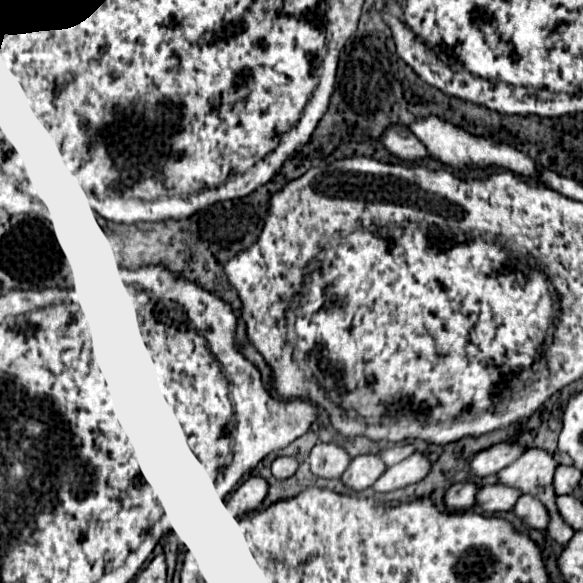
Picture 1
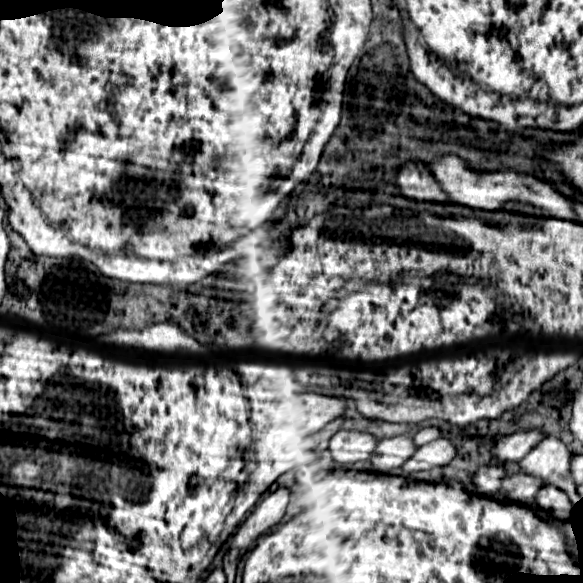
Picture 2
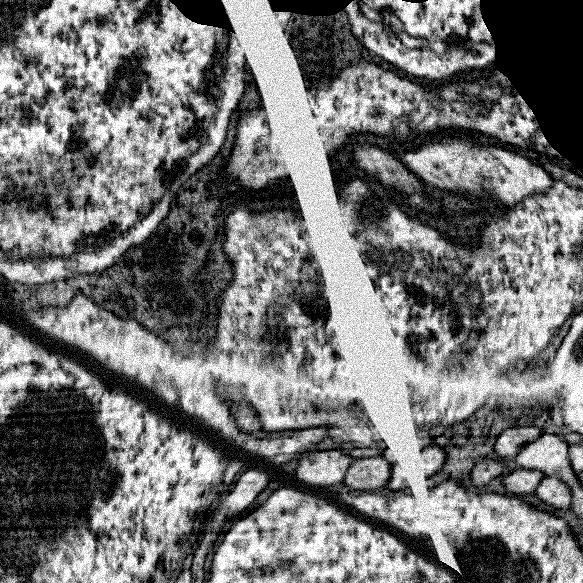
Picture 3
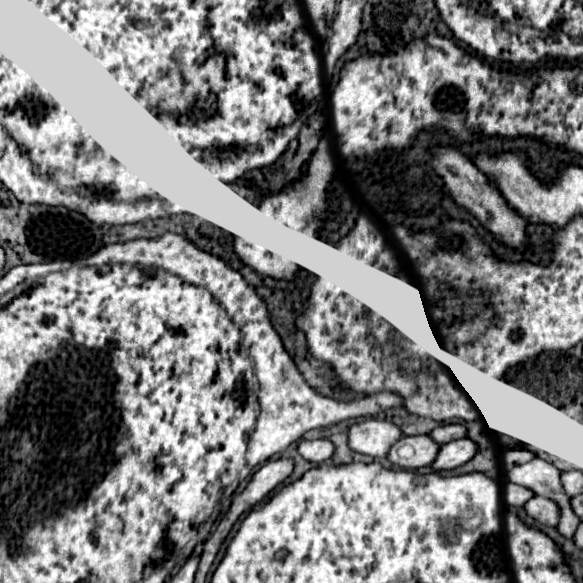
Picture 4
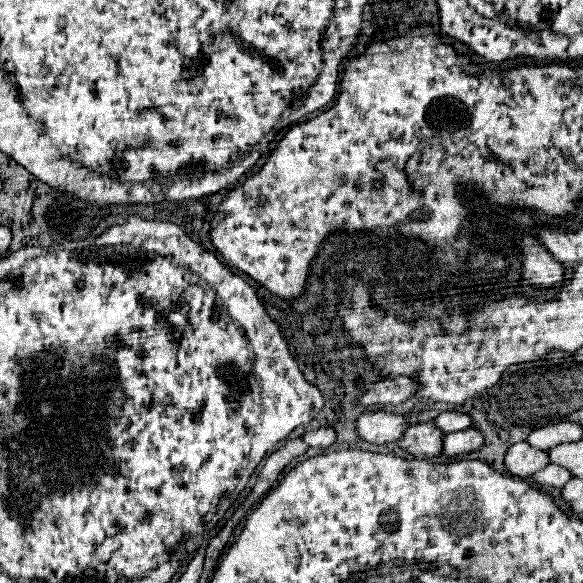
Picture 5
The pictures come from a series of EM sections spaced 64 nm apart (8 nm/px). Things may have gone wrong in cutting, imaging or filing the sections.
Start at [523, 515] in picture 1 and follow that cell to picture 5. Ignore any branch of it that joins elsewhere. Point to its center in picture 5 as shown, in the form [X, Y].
[580, 496]

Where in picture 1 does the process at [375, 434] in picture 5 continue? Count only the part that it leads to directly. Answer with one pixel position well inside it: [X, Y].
[326, 461]

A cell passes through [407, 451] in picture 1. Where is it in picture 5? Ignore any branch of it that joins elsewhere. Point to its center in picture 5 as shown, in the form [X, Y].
[450, 422]

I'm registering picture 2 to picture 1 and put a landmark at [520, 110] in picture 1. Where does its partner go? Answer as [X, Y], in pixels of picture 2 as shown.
[534, 129]

